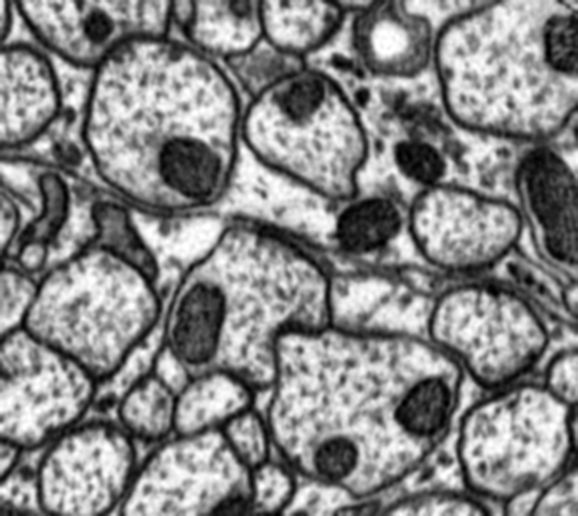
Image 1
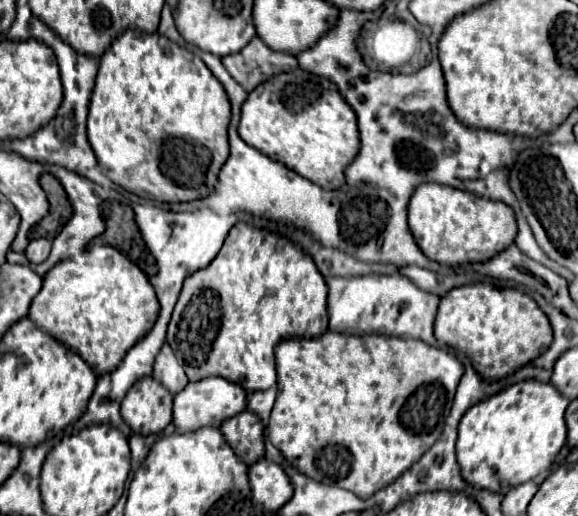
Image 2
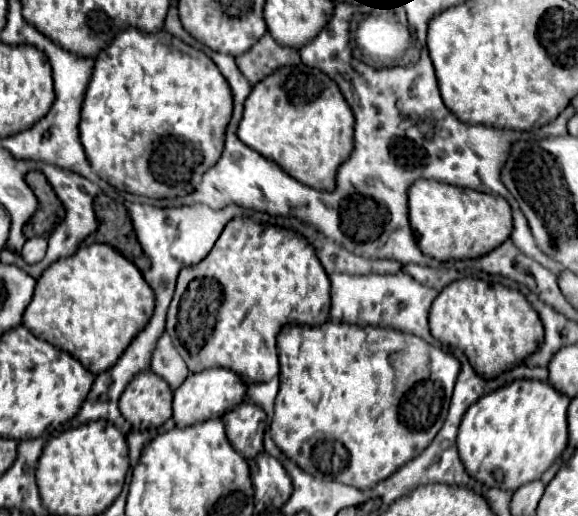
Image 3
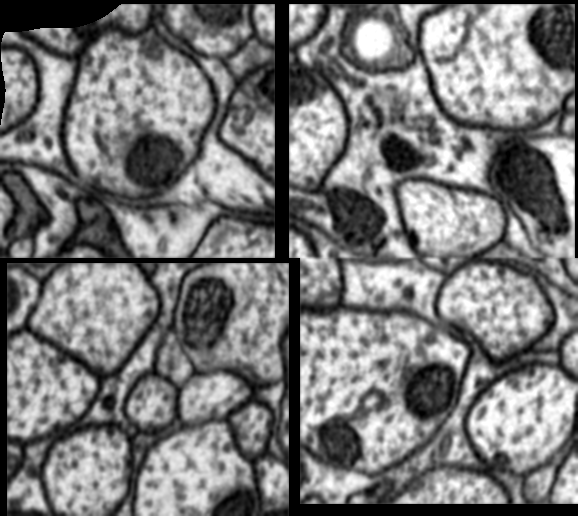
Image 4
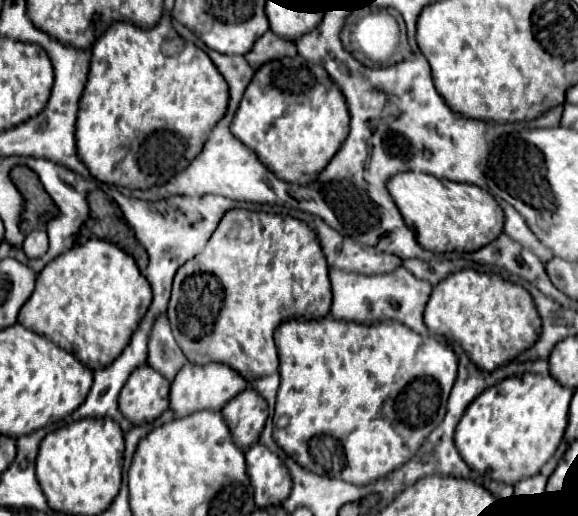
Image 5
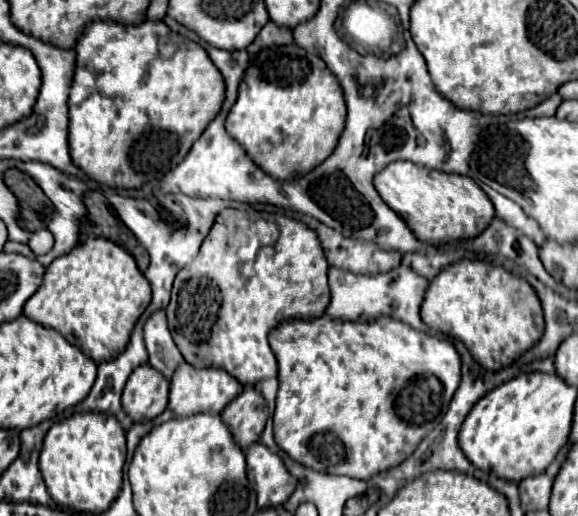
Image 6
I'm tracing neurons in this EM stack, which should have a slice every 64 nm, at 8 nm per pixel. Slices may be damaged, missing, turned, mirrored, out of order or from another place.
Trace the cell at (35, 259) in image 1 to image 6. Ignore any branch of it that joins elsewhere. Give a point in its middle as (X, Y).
(42, 241)

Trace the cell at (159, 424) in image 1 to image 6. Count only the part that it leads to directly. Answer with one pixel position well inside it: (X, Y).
(146, 393)

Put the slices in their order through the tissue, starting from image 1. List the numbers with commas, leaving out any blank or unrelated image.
1, 2, 3, 4, 5, 6

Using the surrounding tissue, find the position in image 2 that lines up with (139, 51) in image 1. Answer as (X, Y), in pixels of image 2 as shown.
(137, 48)

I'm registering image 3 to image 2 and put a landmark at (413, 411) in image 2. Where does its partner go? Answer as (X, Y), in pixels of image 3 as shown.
(413, 408)

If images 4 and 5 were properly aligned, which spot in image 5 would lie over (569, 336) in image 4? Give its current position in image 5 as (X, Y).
(558, 349)

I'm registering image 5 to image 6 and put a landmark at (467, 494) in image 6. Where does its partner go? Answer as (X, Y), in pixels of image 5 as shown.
(463, 493)

